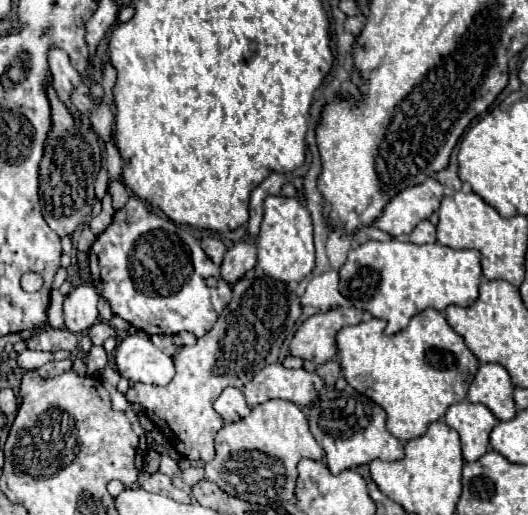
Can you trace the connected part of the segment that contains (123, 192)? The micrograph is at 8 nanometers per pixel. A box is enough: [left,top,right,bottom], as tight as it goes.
[108,180,130,210]

